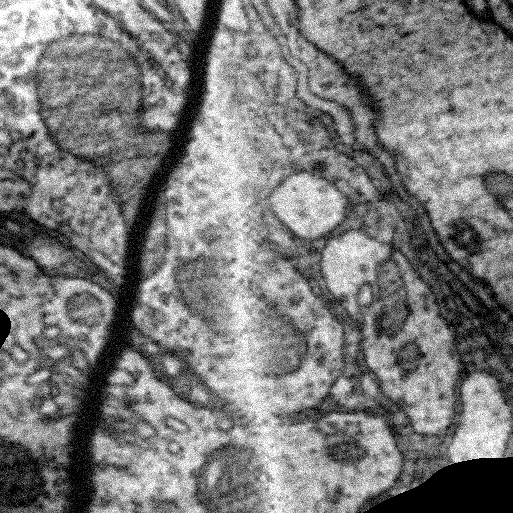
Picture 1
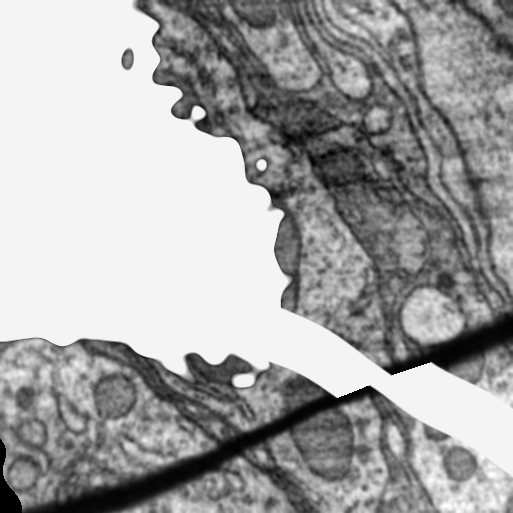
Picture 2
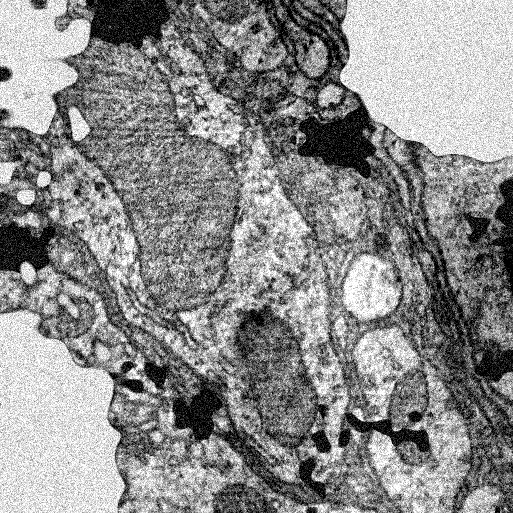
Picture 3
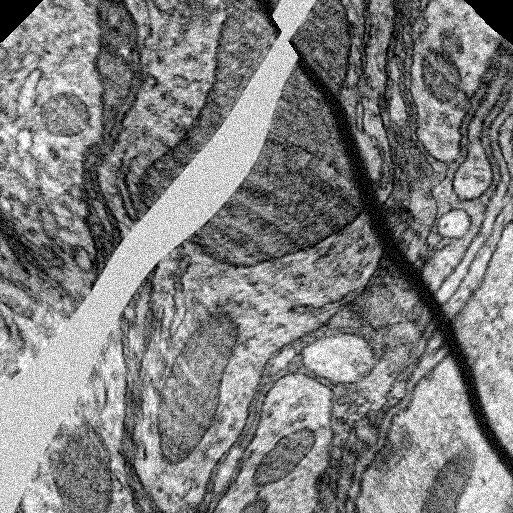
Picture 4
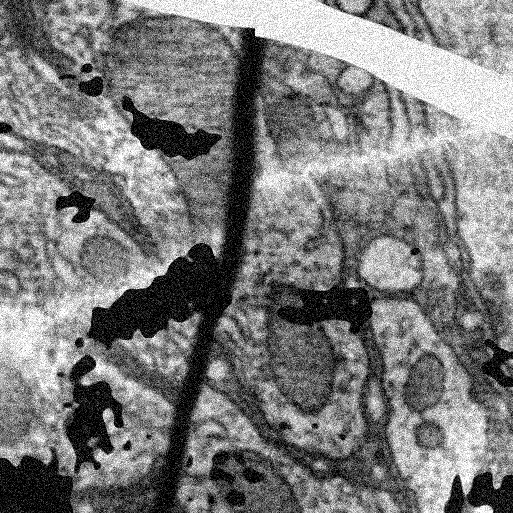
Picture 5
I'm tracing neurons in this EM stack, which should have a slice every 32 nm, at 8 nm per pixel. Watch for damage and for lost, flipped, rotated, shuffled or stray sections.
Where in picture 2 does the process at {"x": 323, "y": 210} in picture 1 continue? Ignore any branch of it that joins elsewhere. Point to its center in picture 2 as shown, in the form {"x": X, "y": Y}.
{"x": 433, "y": 316}

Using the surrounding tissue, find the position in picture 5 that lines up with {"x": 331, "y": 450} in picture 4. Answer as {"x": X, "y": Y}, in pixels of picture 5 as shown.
{"x": 460, "y": 362}

